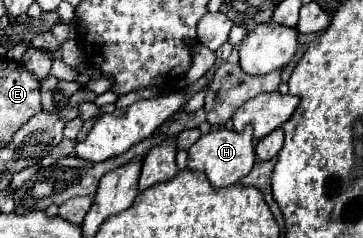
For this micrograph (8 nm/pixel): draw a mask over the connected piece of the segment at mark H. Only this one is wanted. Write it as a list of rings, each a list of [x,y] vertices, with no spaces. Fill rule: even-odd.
[[[245,126],[243,132],[221,128],[221,130],[215,130],[215,132],[201,136],[189,148],[189,160],[187,160],[187,168],[205,172],[213,186],[229,186],[229,184],[239,182],[243,176],[247,176],[251,172],[253,164],[255,164],[253,126]]]

